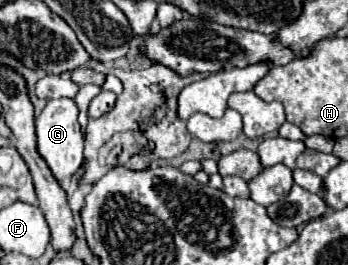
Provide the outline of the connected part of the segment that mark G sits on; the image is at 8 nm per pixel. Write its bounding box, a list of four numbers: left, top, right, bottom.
[35,98,83,182]

